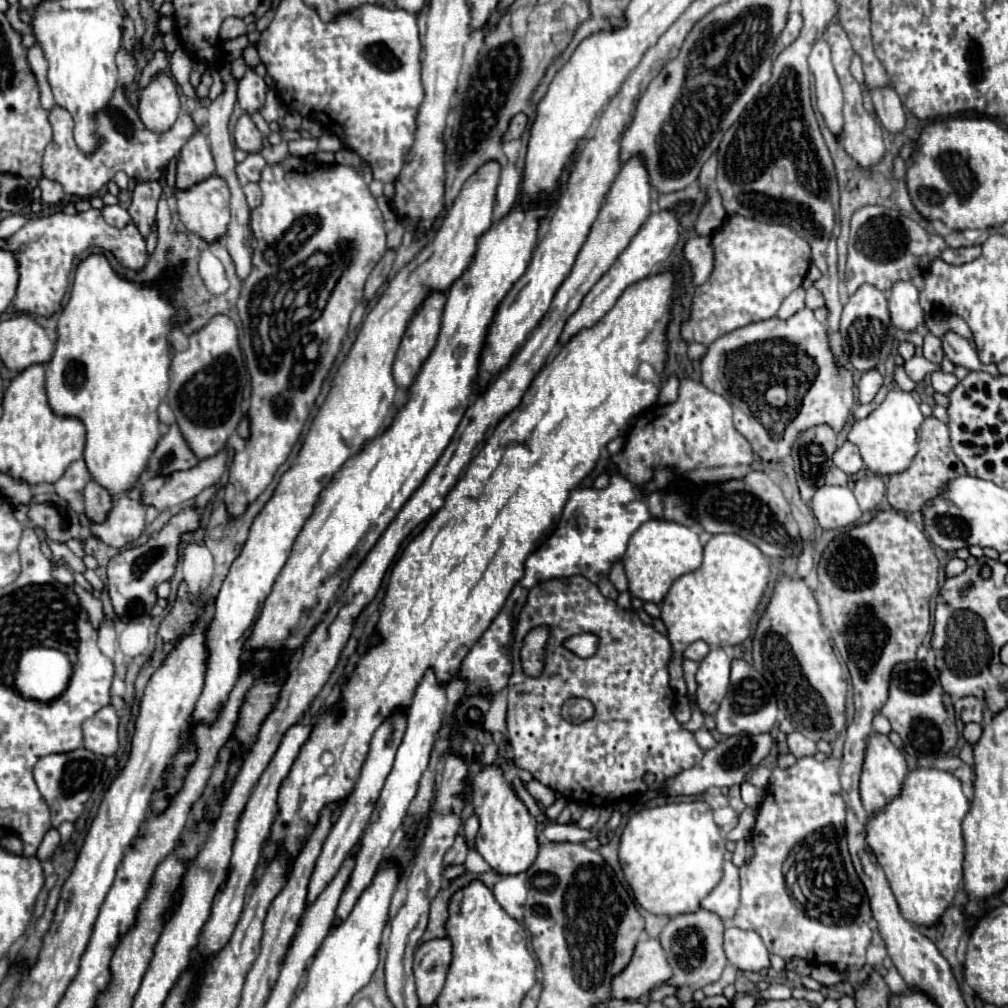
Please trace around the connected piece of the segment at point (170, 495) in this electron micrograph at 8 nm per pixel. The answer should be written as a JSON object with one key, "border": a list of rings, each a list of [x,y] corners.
{"border":[[[227,448],[219,454],[201,460],[191,470],[181,470],[171,476],[153,476],[143,486],[143,504],[155,506],[161,510],[179,508],[185,502],[191,502],[201,490],[213,486],[227,464]]]}

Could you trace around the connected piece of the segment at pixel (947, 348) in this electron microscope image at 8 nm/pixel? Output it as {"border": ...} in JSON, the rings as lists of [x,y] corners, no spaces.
{"border":[[[945,332],[941,336],[941,346],[943,346],[943,354],[945,358],[949,358],[955,366],[963,366],[967,370],[982,370],[997,377],[1000,375],[996,364],[985,365],[979,356],[977,350],[973,348],[971,342],[967,342],[963,336],[955,334],[955,332]]]}

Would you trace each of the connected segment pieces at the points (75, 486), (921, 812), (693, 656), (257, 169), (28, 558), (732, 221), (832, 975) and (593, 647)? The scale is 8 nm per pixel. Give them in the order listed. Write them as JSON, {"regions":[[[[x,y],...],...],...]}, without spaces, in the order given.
{"regions":[[[[77,460],[73,462],[63,478],[59,478],[59,482],[55,482],[55,492],[67,500],[67,504],[79,514],[79,520],[81,520],[81,526],[83,528],[89,528],[89,518],[85,516],[85,508],[83,508],[83,488],[85,484],[91,480],[91,476],[87,474],[87,466],[83,460]]],[[[917,768],[907,774],[907,782],[903,786],[903,794],[887,806],[887,810],[869,818],[867,824],[867,844],[875,852],[881,868],[885,870],[887,882],[893,890],[897,906],[905,920],[917,926],[933,926],[945,914],[945,910],[953,904],[957,890],[963,880],[963,834],[961,822],[969,812],[971,804],[961,790],[961,782],[943,770],[935,768]]],[[[693,642],[687,650],[685,650],[685,658],[689,658],[689,660],[693,660],[693,662],[701,662],[705,656],[707,656],[707,652],[709,652],[709,646],[705,644],[705,642]]],[[[249,154],[241,164],[237,164],[237,176],[239,182],[245,186],[249,182],[259,182],[261,180],[261,172],[267,166],[267,162],[263,160],[261,154]]],[[[29,526],[23,530],[19,554],[23,564],[23,572],[21,572],[23,578],[31,578],[31,582],[51,582],[51,578],[47,578],[47,570],[51,570],[51,562],[41,552],[39,538],[35,530],[31,530]]],[[[729,216],[725,224],[711,238],[715,254],[713,274],[705,284],[701,284],[695,290],[691,318],[681,326],[681,336],[685,342],[699,342],[703,346],[709,346],[711,342],[715,342],[715,338],[733,332],[737,328],[743,328],[755,320],[767,320],[777,316],[783,298],[787,298],[787,294],[791,294],[795,288],[801,286],[807,268],[811,264],[811,252],[807,242],[787,226],[759,224],[751,218]]],[[[813,968],[811,978],[815,978],[823,986],[835,986],[841,982],[841,974],[833,968]]],[[[583,633],[570,637],[564,642],[564,645],[580,658],[589,658],[597,651],[598,642],[599,640],[594,634]]]]}

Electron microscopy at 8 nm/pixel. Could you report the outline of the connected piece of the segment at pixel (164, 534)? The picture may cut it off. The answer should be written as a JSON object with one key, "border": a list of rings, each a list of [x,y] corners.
{"border":[[[191,504],[181,506],[179,512],[173,514],[171,520],[157,534],[153,534],[145,544],[137,548],[121,550],[117,556],[111,558],[107,566],[107,576],[109,576],[107,590],[119,620],[141,622],[143,618],[151,616],[151,610],[157,604],[157,586],[163,580],[171,580],[175,574],[181,536],[187,532],[195,532],[199,528],[199,522],[201,522],[201,512],[195,506]]]}

